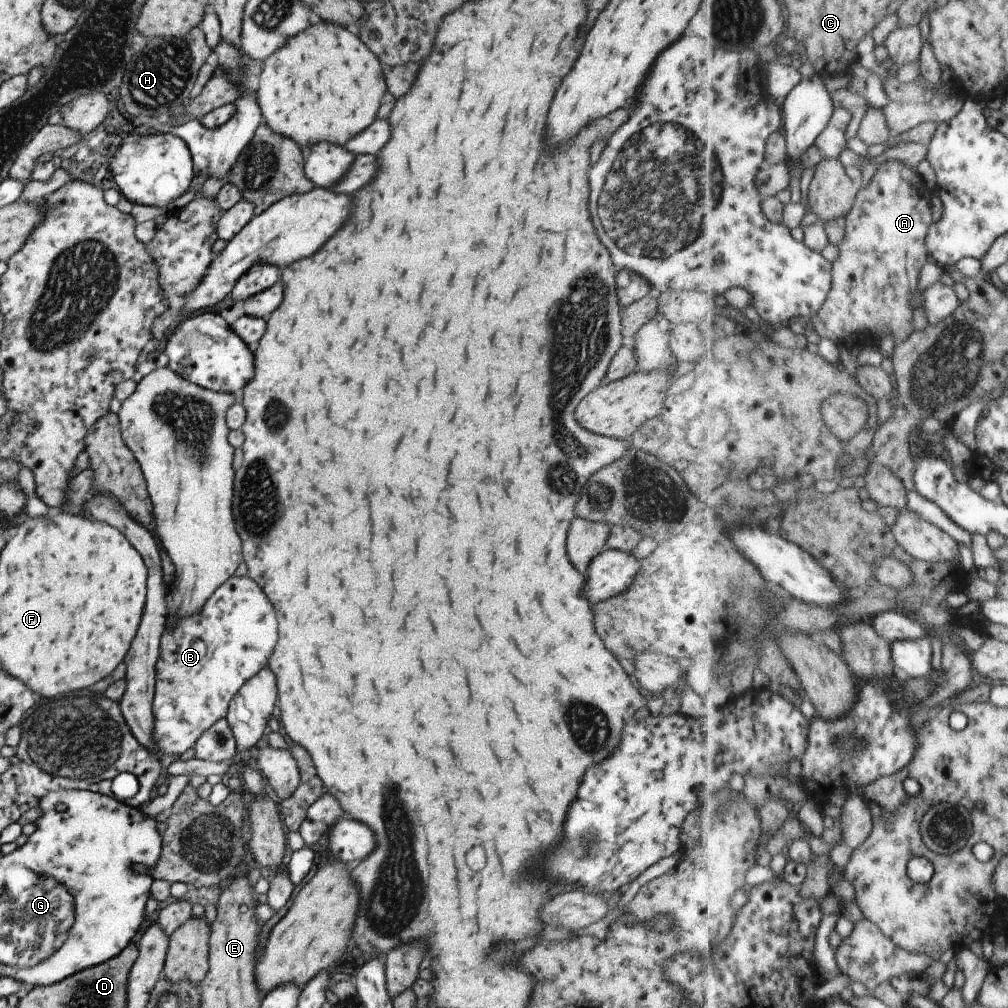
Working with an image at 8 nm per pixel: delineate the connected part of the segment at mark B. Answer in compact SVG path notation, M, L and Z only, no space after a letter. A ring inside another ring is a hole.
M232 575L212 593L198 612L181 618L165 629L158 662L155 664L157 673L153 696L153 745L157 754L180 756L186 750L194 748L195 742L207 728L225 718L229 704L240 687L269 664L276 640L278 620L274 606L270 604L262 588L247 575Z

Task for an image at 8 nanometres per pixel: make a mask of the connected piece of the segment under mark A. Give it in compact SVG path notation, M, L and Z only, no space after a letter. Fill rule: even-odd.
M894 160L880 165L871 183L864 189L860 188L855 207L847 216L846 238L840 246L841 258L832 264L833 289L826 304L811 320L818 334L838 344L845 344L849 337L858 340L860 334L872 334L881 341L889 335L900 344L915 333L915 299L926 292L921 286L921 276L931 260L927 240L935 224L935 193L936 189L928 187L916 169Z

